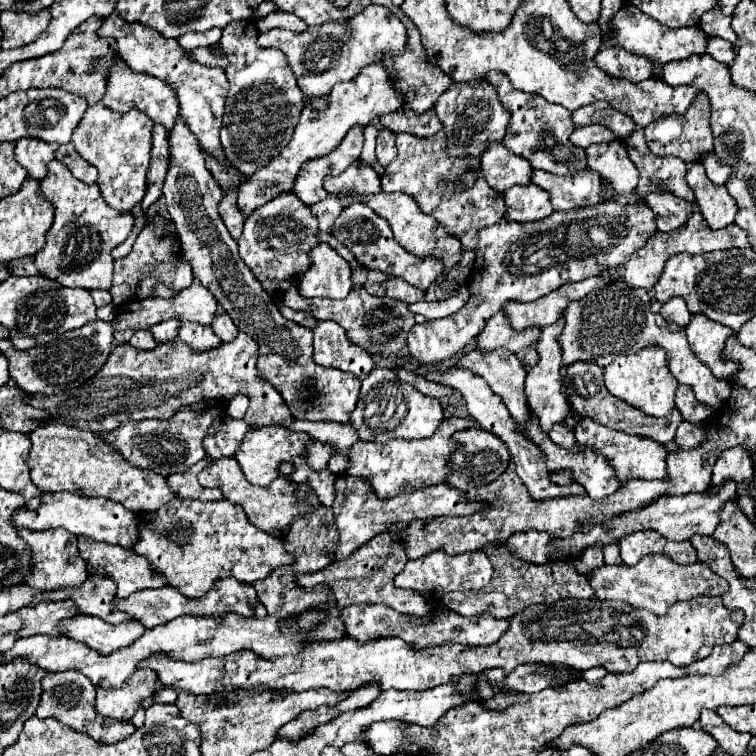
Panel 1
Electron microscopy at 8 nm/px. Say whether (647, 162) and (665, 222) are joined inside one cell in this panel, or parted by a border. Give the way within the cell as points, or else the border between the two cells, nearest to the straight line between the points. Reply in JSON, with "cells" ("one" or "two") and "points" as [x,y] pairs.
{"cells":"two","points":[[644,202],[647,195],[663,190],[672,193],[675,197],[689,201],[694,207],[694,212]]}

